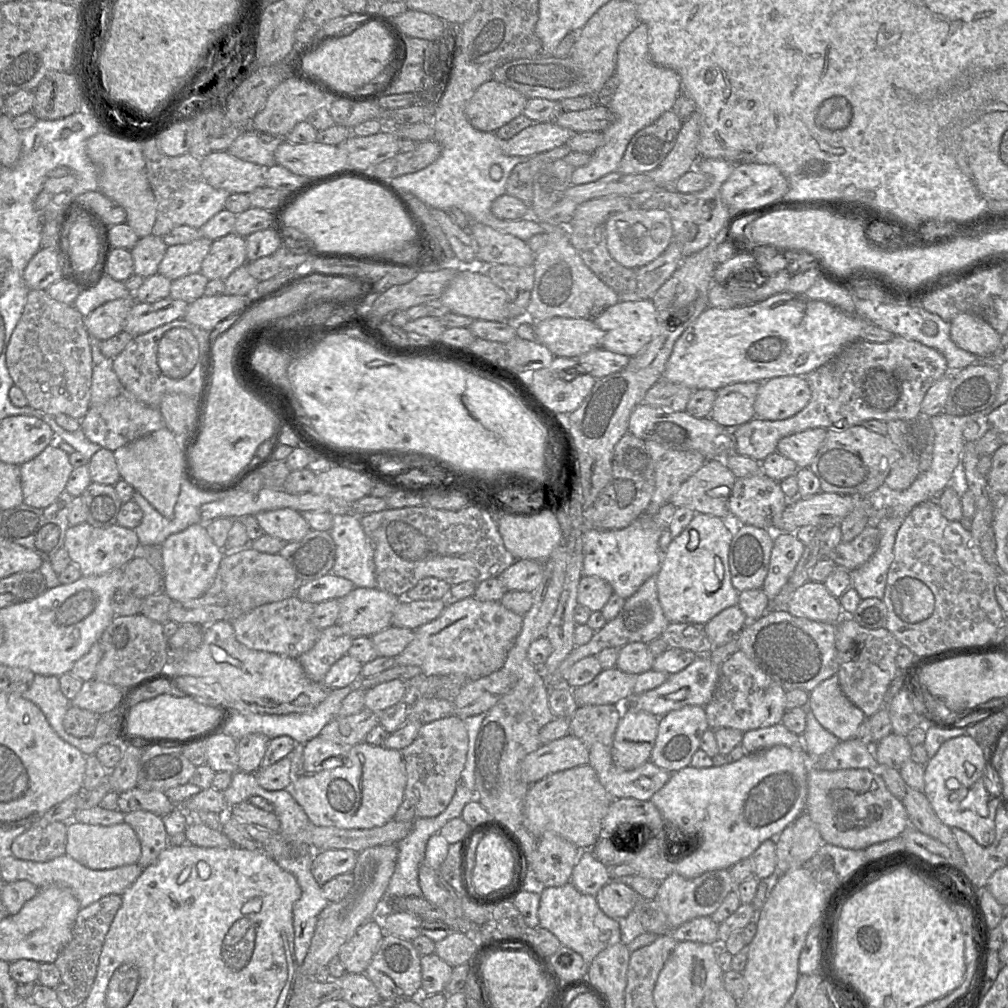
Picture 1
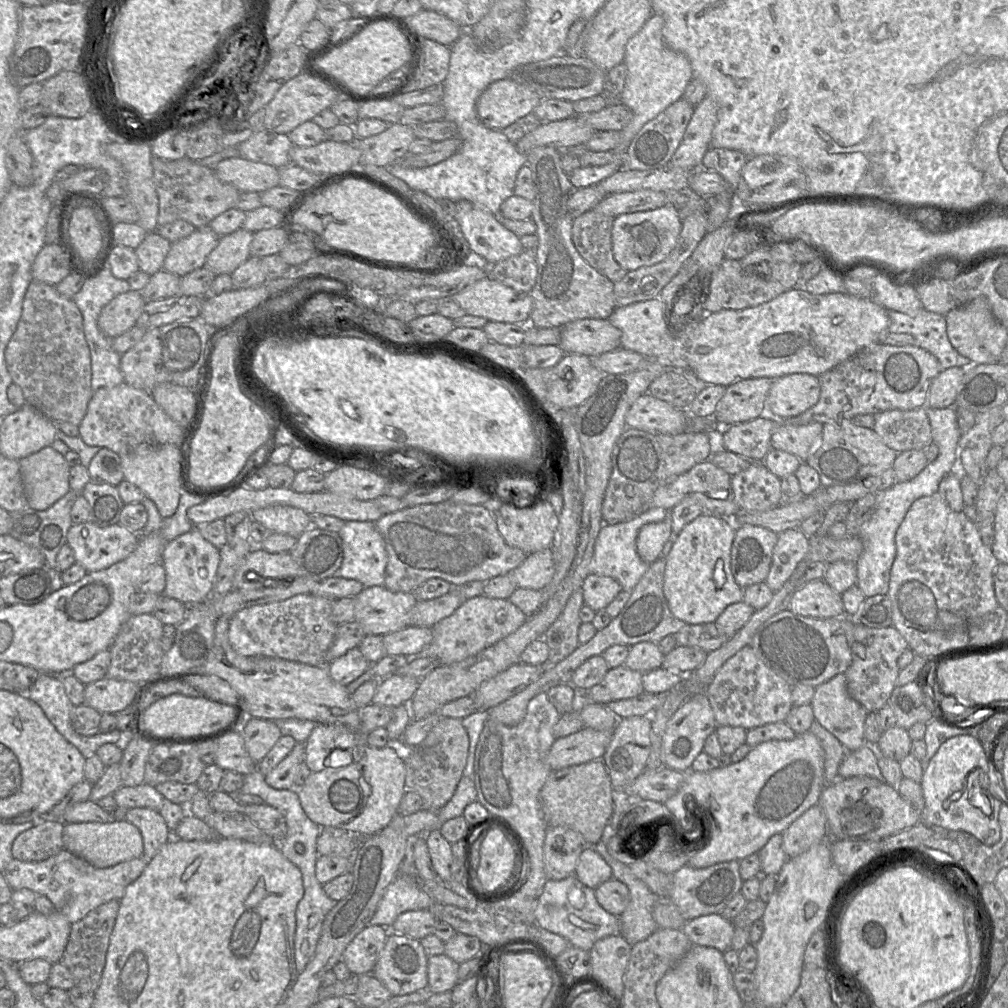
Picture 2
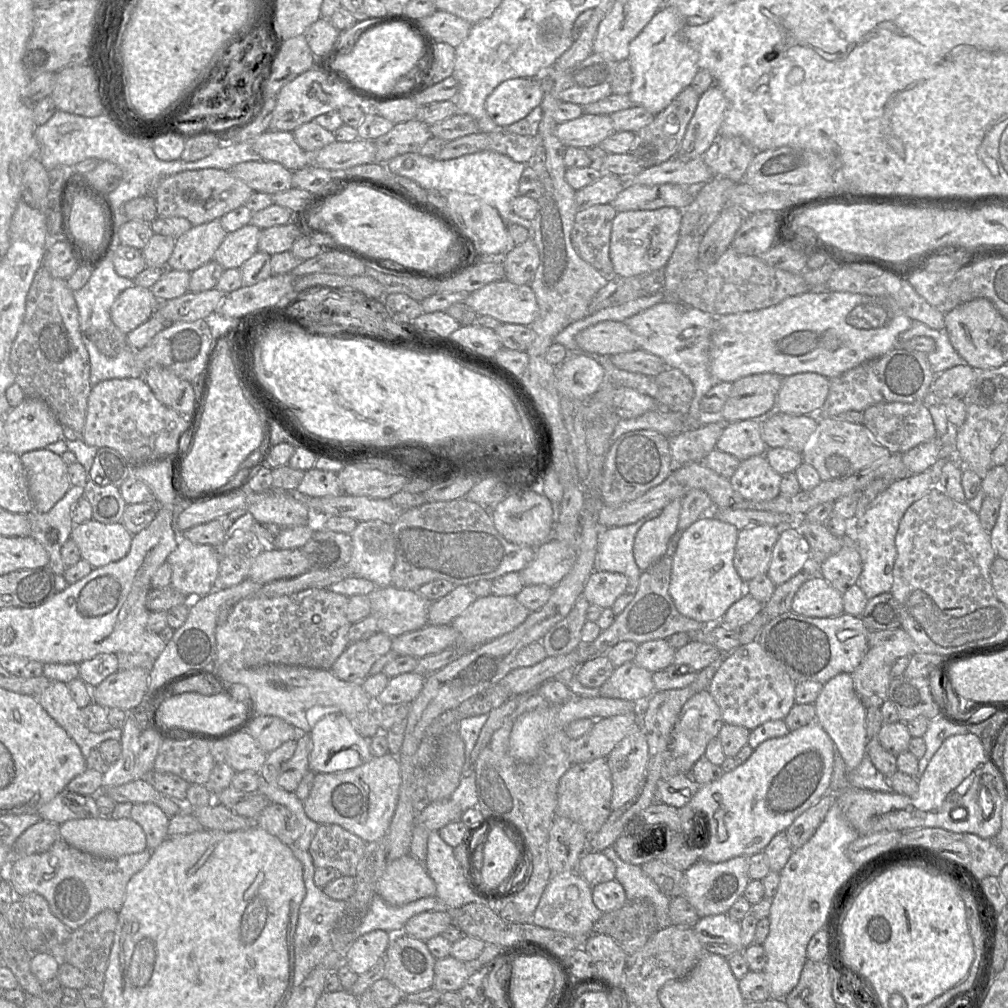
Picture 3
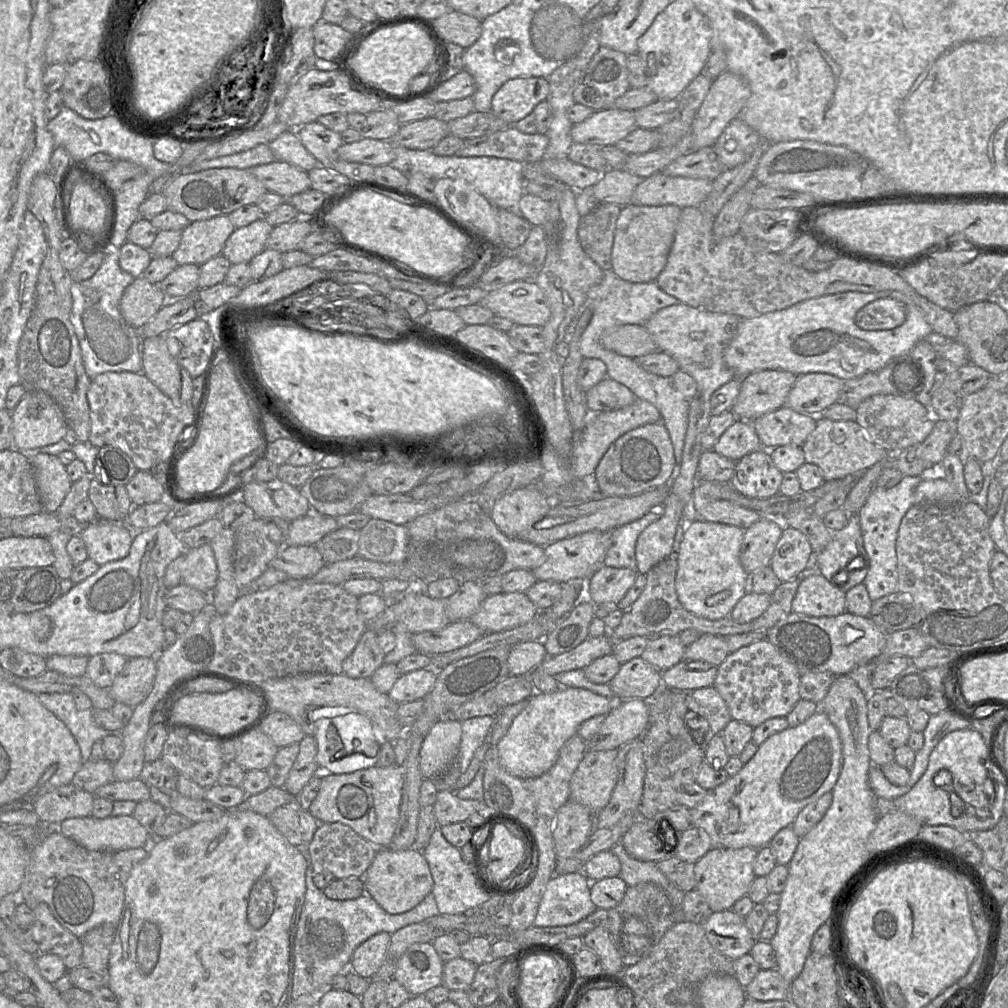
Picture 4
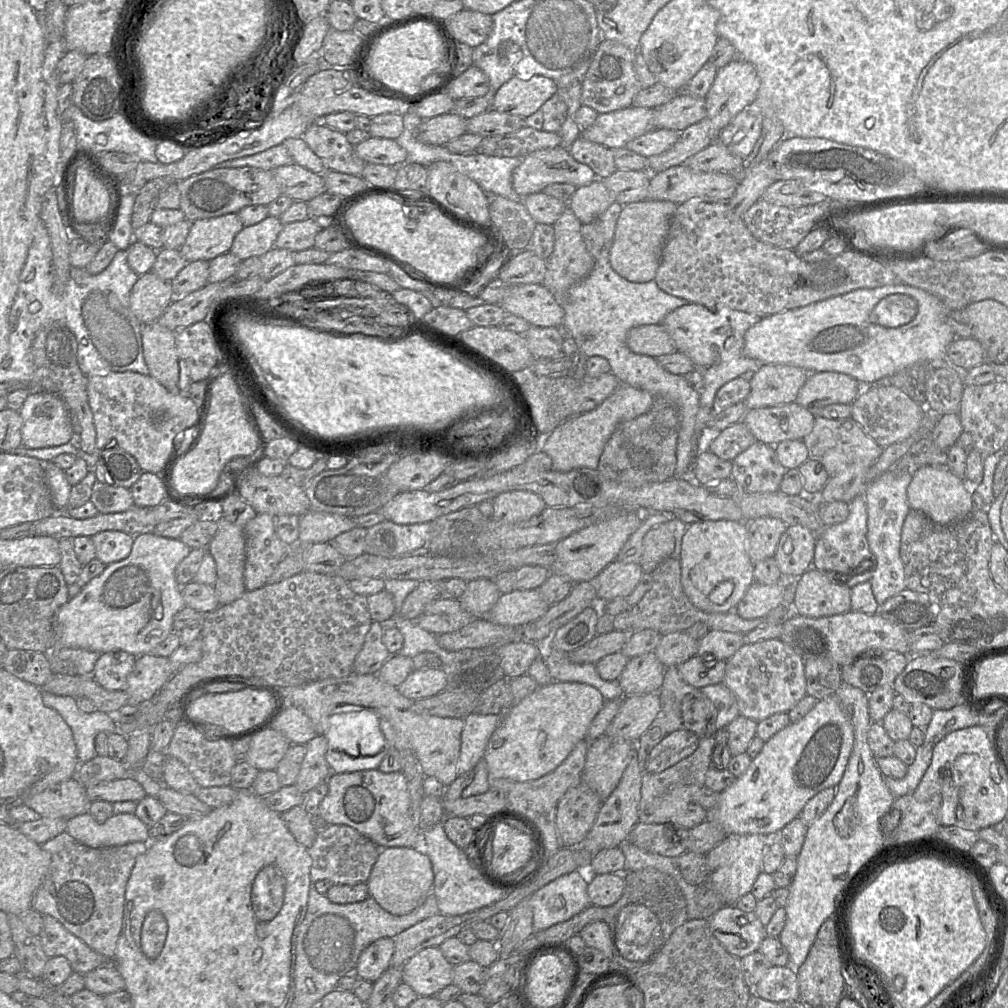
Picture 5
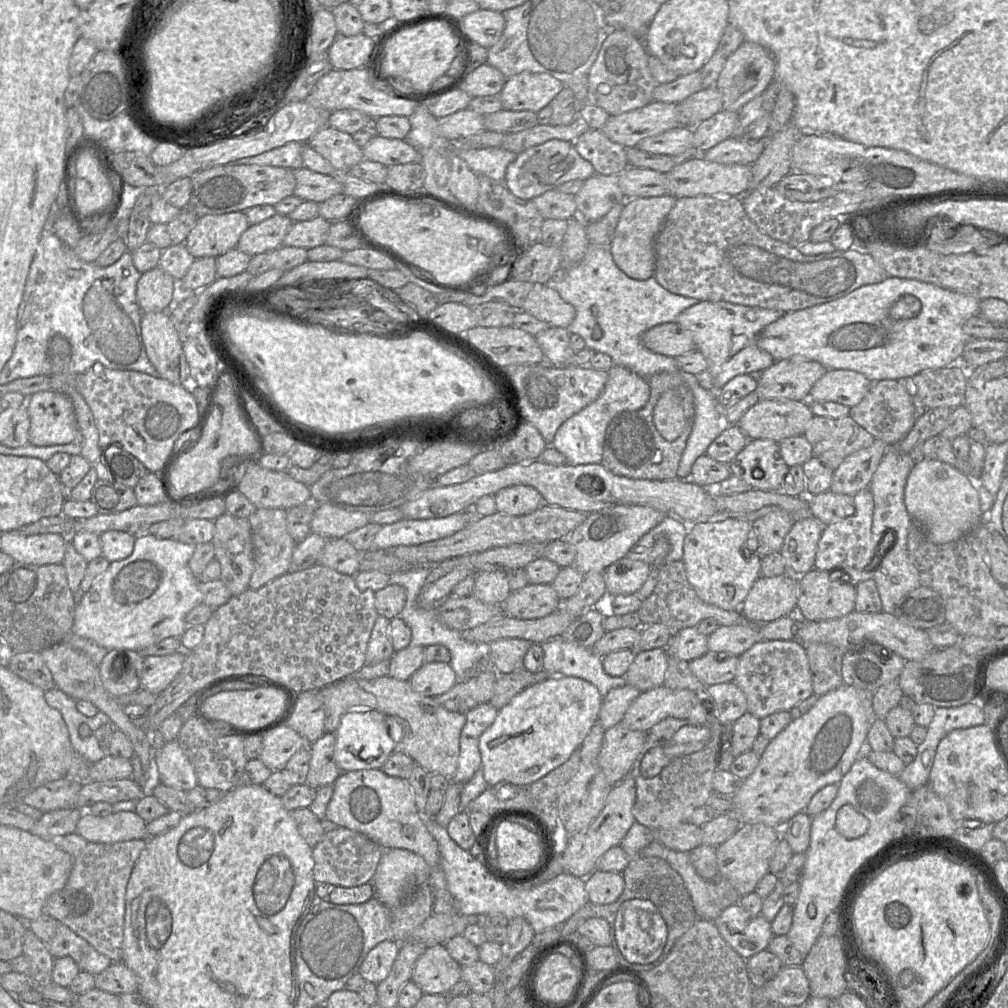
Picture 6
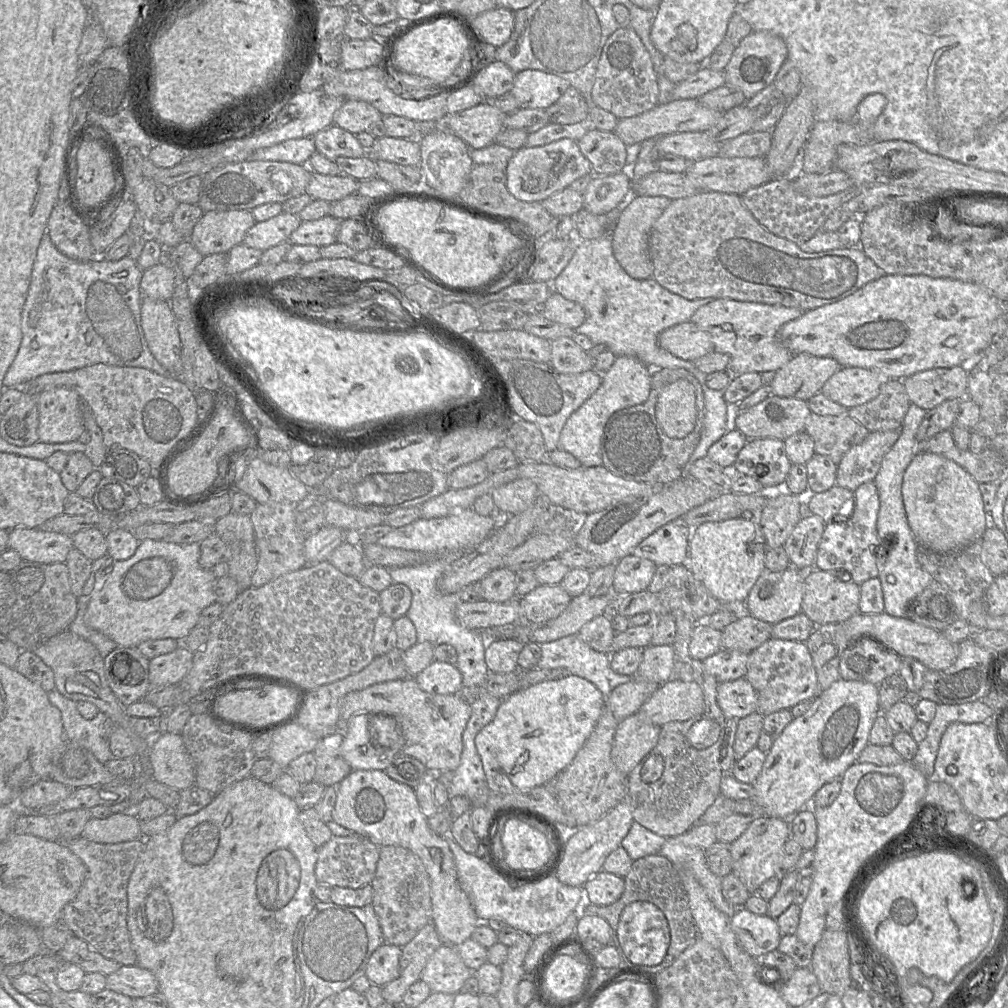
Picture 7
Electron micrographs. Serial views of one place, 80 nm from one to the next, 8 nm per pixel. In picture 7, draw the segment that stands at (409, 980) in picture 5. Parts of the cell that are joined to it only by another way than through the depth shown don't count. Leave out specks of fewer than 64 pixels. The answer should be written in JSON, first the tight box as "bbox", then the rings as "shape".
{"bbox":[421,944,472,995],"shape":[[[442,944],[427,961],[421,974],[421,980],[429,986],[431,992],[455,995],[460,992],[472,973],[454,946]]]}

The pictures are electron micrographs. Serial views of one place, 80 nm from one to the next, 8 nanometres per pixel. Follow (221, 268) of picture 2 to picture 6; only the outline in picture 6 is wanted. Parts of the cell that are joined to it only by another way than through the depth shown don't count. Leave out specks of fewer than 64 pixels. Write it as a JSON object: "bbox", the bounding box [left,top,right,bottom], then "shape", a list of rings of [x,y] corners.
{"bbox":[236,213,293,256],"shape":[[[276,213],[274,216],[250,225],[241,235],[236,249],[249,256],[272,252],[283,245],[283,240],[293,221],[287,216]]]}

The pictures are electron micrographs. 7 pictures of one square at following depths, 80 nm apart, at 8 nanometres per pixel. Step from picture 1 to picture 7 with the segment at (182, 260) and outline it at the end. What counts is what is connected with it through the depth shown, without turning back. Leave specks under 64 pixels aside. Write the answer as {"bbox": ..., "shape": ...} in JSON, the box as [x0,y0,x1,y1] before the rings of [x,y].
{"bbox":[188,210,256,256],"shape":[[[214,210],[203,213],[194,226],[188,240],[205,256],[228,253],[233,247],[242,244],[247,231],[256,223],[251,210]]]}

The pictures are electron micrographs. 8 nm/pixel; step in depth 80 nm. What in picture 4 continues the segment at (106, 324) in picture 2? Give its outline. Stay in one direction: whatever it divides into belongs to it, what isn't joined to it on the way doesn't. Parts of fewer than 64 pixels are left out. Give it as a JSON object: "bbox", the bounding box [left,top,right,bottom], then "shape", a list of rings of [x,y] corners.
{"bbox":[120,277,167,329],"shape":[[[137,277],[123,292],[120,312],[128,325],[141,329],[167,302],[158,284]]]}

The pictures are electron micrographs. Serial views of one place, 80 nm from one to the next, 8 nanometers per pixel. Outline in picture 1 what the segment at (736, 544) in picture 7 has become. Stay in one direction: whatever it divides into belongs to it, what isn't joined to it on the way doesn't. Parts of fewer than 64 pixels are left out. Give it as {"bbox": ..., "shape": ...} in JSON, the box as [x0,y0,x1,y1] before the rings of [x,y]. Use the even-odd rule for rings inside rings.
{"bbox":[657,513,740,624],"shape":[[[696,513],[685,529],[671,540],[657,573],[659,602],[669,623],[706,624],[724,609],[738,605],[740,593],[732,585],[729,567],[729,550],[736,522],[736,518],[722,519]],[[693,529],[698,532],[700,542],[695,550],[689,551],[687,545]]]}

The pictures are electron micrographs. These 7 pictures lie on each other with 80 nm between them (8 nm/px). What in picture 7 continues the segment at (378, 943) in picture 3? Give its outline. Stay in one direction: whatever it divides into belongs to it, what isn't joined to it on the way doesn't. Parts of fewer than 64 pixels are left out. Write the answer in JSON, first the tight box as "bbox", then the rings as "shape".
{"bbox":[365,944,401,987],"shape":[[[382,944],[373,952],[365,971],[372,984],[383,987],[398,977],[401,948],[392,944]]]}

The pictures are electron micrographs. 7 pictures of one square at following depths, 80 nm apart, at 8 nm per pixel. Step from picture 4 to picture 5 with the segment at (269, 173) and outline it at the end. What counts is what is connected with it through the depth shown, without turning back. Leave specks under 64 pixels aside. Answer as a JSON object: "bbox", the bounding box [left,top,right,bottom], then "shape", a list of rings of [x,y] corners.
{"bbox":[271,164,325,202],"shape":[[[288,164],[271,169],[281,188],[281,195],[286,195],[294,201],[308,202],[324,193],[325,182],[321,174],[296,164]]]}

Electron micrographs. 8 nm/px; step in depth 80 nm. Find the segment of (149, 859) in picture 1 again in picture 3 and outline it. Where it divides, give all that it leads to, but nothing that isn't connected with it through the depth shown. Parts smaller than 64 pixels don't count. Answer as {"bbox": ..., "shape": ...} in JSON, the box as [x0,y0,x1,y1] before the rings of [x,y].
{"bbox":[130,803,168,851],"shape":[[[154,803],[134,804],[130,818],[143,829],[147,849],[154,851],[168,837],[168,816]]]}

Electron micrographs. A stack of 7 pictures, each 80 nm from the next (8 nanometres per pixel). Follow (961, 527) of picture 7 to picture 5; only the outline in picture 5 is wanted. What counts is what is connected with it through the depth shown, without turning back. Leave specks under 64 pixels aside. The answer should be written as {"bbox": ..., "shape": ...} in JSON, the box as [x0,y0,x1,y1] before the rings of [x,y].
{"bbox":[907,465,974,525],"shape":[[[926,465],[915,470],[907,487],[907,501],[911,509],[922,512],[939,525],[962,521],[974,510],[972,494],[966,489],[964,480],[946,466]]]}

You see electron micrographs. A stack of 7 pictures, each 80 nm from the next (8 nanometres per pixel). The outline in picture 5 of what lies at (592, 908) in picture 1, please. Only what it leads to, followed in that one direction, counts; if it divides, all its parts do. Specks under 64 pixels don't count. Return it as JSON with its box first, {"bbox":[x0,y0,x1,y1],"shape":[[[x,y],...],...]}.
{"bbox":[529,870,591,932],"shape":[[[576,870],[551,881],[529,897],[534,932],[567,921],[591,905],[587,887],[590,873]]]}

